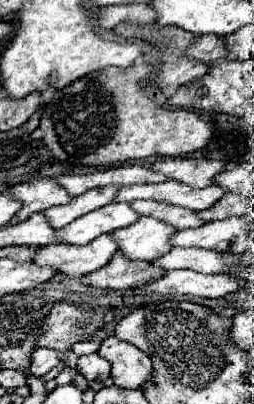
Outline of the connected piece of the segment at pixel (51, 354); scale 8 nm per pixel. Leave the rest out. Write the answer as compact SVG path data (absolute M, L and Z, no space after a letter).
M37 348L33 352L33 362L31 362L31 372L37 376L45 376L59 364L59 352L53 348Z

